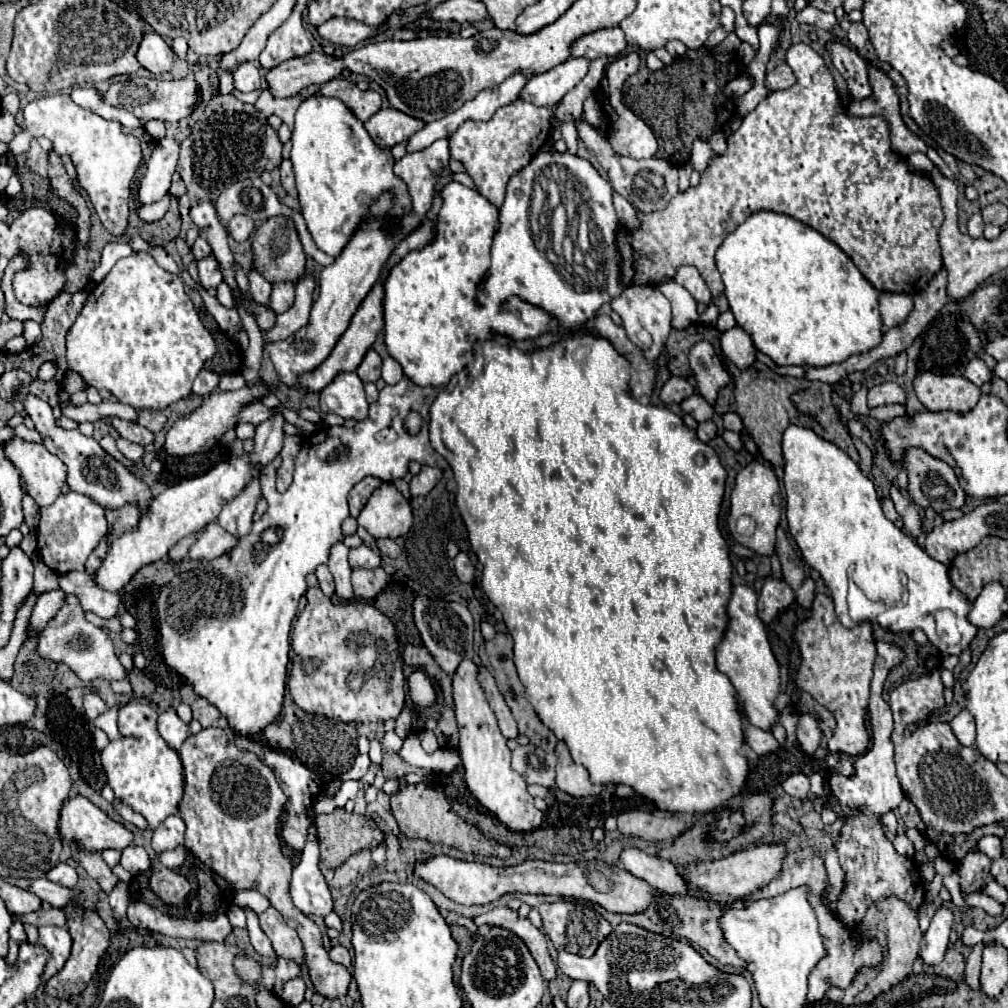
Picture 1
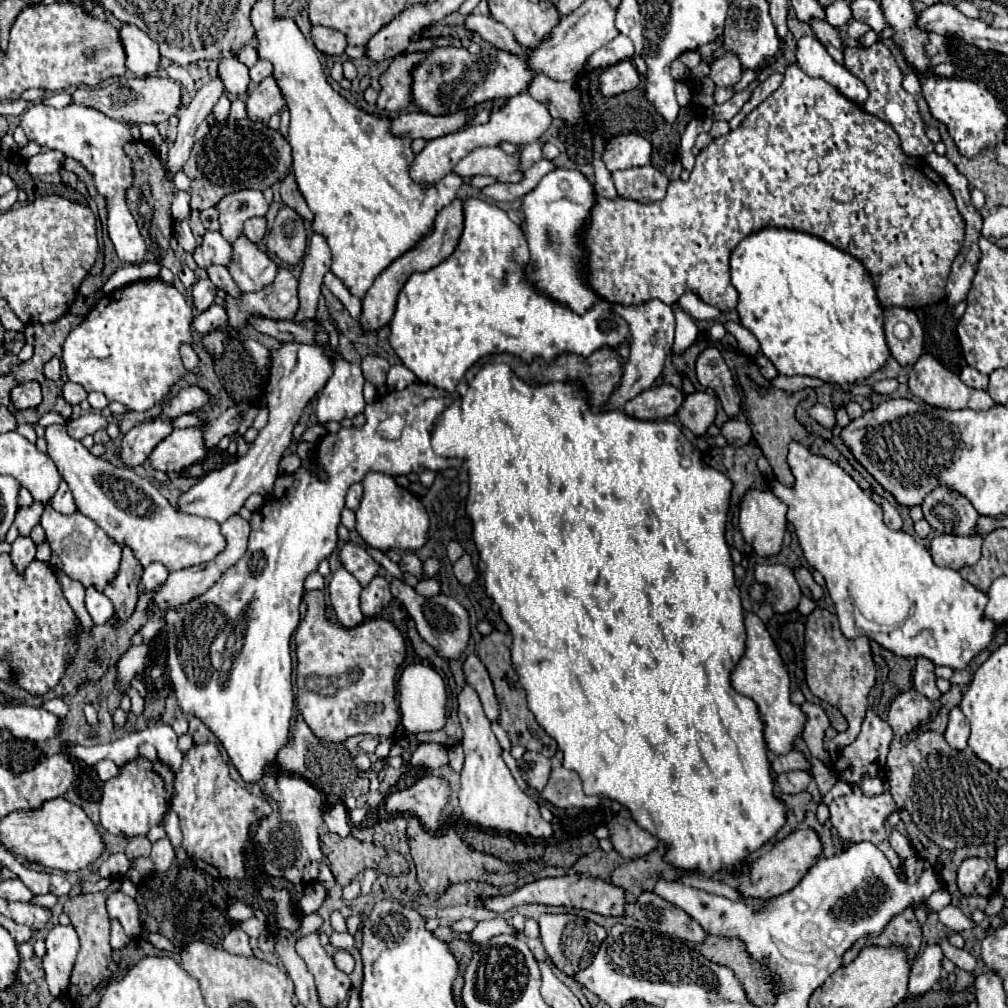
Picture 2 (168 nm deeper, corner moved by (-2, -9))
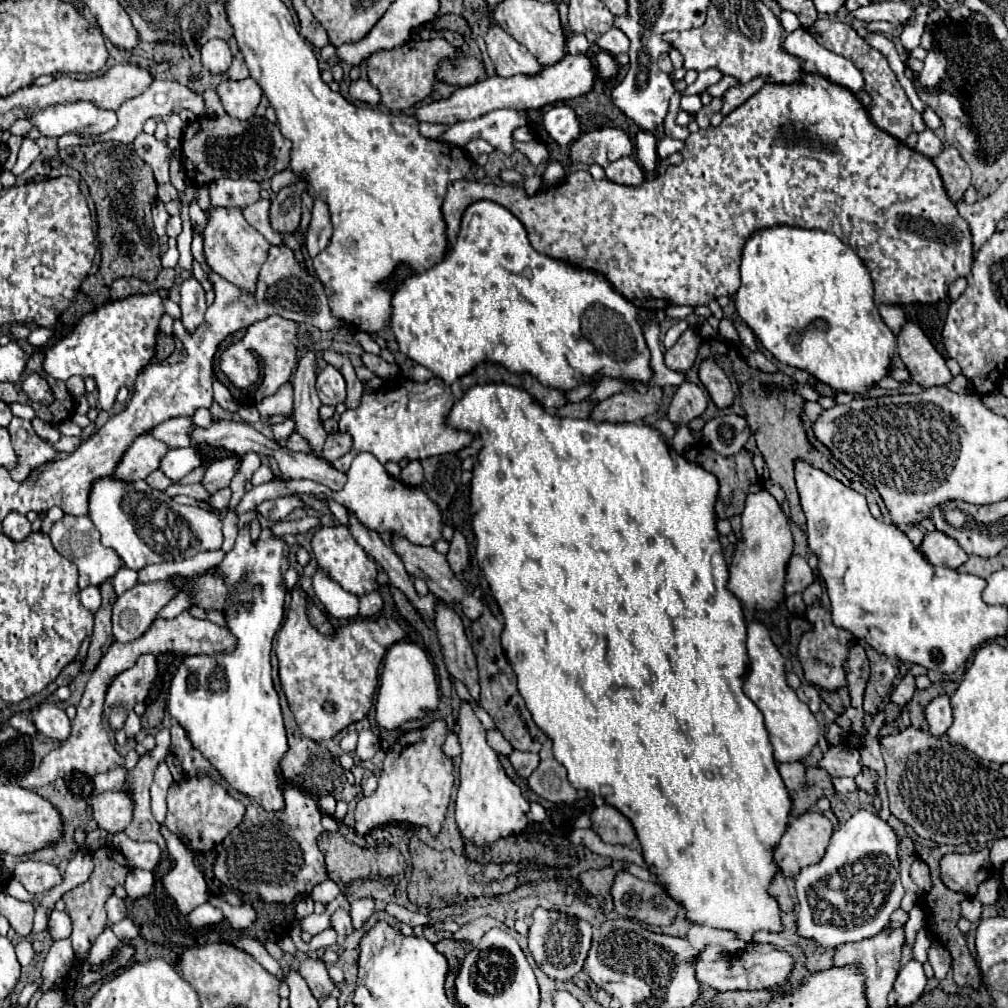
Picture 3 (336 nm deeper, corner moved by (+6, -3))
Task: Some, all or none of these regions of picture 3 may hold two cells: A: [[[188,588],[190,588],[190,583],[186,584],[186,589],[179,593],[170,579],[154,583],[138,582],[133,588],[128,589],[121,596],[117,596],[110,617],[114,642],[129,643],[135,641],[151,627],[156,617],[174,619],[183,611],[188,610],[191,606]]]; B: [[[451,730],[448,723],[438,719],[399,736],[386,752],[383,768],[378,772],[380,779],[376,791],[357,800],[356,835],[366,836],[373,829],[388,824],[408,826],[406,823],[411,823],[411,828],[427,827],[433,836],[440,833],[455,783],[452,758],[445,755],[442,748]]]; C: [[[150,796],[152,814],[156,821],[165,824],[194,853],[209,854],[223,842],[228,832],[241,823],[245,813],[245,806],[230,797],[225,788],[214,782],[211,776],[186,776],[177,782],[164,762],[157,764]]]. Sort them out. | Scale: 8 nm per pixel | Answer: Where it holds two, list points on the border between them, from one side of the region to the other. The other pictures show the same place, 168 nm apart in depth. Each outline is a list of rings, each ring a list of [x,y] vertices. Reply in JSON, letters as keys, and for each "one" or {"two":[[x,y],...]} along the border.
{"A":{"two":[[178,592],[157,614],[158,616]]},"B":"one","C":{"two":[[175,781],[170,785],[165,797],[166,813],[164,823]]}}

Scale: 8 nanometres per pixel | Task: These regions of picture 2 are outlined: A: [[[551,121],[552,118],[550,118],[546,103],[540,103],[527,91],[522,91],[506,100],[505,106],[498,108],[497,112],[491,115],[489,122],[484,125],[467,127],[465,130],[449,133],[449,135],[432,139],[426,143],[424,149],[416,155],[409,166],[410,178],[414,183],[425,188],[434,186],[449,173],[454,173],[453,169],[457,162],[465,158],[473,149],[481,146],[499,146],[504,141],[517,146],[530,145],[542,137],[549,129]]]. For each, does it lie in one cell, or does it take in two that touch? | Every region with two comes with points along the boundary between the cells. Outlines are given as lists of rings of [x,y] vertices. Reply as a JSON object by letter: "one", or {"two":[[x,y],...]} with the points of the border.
{"A":"one"}

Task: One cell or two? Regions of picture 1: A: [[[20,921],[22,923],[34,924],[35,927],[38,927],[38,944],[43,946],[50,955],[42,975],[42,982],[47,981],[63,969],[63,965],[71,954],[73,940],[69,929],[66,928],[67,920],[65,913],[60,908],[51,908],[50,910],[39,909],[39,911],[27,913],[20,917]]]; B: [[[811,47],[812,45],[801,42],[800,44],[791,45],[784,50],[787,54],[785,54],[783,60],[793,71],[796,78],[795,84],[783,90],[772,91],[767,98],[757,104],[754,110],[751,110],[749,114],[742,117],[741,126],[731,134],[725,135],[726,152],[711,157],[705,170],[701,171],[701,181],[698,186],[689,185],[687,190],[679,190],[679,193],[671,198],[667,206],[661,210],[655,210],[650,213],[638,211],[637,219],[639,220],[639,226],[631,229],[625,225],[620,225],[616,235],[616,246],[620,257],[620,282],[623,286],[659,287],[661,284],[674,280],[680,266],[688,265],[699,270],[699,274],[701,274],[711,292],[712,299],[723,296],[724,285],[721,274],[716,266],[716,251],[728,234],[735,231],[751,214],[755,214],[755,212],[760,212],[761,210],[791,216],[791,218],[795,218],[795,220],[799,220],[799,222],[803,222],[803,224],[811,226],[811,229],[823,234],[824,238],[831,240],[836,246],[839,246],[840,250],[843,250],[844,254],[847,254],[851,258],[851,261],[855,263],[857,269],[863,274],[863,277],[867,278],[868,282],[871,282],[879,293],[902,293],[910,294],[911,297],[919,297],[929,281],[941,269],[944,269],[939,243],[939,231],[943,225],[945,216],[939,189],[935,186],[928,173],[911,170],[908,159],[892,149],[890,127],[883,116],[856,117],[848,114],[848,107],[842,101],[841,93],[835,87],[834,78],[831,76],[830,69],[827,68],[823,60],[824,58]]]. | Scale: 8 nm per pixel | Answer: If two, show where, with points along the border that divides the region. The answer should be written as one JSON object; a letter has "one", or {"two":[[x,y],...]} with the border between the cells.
{"A":{"two":[[38,927],[48,924],[65,927]]},"B":"one"}

